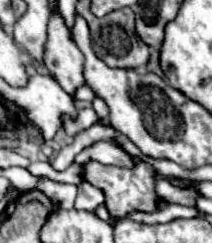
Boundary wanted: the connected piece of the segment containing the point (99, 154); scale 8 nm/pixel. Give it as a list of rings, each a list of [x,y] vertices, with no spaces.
[[[98,141],[98,143],[94,143],[94,145],[88,147],[88,149],[84,149],[84,151],[78,155],[78,163],[80,163],[80,165],[84,165],[84,163],[90,161],[90,159],[96,159],[96,161],[100,161],[100,163],[104,163],[104,165],[126,165],[126,167],[132,165],[130,155],[128,155],[124,149],[112,145],[110,141]]]

